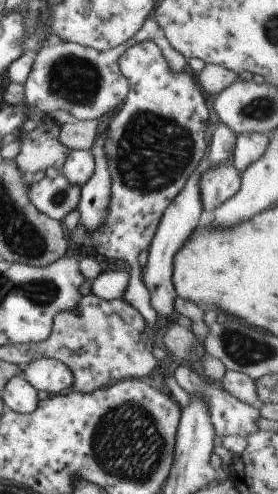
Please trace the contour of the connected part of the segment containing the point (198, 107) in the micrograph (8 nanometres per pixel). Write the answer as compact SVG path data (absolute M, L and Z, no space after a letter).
M143 40L126 49L119 56L118 66L126 77L128 92L119 109L108 119L104 129L105 139L102 141L102 148L108 159L106 164L110 175L110 198L103 223L87 235L87 241L90 243L91 252L99 253L101 257L110 261L127 263L129 272L122 300L137 309L142 321L153 327L156 313L149 305L149 293L140 280L141 267L137 262L137 253L141 249L148 248L163 210L169 207L205 157L208 145L205 142L205 129L207 129L209 111L201 95L201 89L200 91L197 89L197 85L185 70L181 73L171 73L171 69L160 54L160 48L153 41Z

